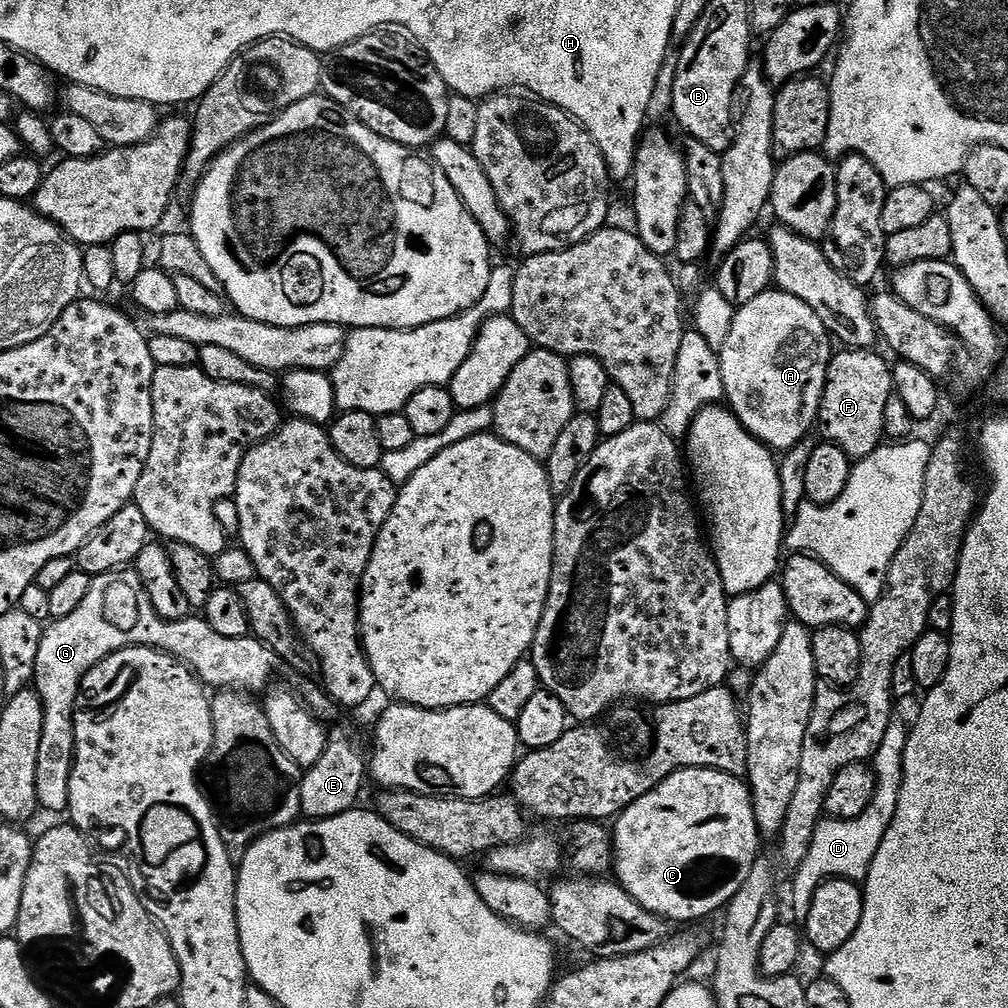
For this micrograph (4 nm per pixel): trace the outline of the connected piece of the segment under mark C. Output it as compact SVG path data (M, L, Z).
M684 768L681 772L667 776L663 782L657 784L654 790L650 790L645 796L638 798L638 802L634 802L615 817L615 824L616 828L613 827L611 833L616 883L621 884L626 890L626 894L630 894L630 898L634 898L634 902L638 902L638 906L650 910L655 916L664 917L668 922L673 922L672 920L700 920L703 916L710 915L711 912L718 911L717 913L719 913L734 898L734 894L738 894L738 890L742 890L742 882L746 882L750 870L761 855L762 837L760 828L754 822L752 794L748 791L747 783L739 776L731 776L713 768Z

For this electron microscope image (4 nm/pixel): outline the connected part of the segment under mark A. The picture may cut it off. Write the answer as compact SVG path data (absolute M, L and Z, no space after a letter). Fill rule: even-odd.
M769 290L758 294L754 302L746 302L735 309L733 326L730 328L730 334L727 335L726 344L720 349L720 365L722 366L722 382L724 383L724 395L726 397L727 407L742 422L742 426L751 436L756 436L762 443L768 445L773 450L787 450L792 448L800 440L809 439L811 430L817 423L820 415L820 399L824 393L824 383L828 381L828 364L832 361L834 355L833 341L828 335L826 326L822 326L822 318L802 302L802 298L794 298L794 294L786 294L779 290Z

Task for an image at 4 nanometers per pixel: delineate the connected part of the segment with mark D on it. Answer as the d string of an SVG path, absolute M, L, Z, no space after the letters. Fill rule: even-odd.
M900 718L893 719L889 724L874 757L876 793L870 806L866 806L866 810L862 810L858 818L849 820L824 818L817 824L806 856L794 869L793 876L796 877L792 880L792 912L797 916L795 917L797 921L807 921L810 902L825 880L862 882L867 878L870 862L874 862L874 854L878 854L882 838L886 838L886 830L894 818L894 810L898 810L898 794L902 790L904 751L909 731L909 725L907 723L904 725Z

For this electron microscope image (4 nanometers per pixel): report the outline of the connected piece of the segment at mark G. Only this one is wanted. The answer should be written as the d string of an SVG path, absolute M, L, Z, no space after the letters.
M121 570L95 577L90 594L86 594L82 606L78 606L74 614L66 614L66 618L52 620L43 629L38 647L32 684L42 698L44 717L34 786L38 786L38 805L43 811L44 808L48 812L61 814L68 811L70 774L76 753L74 714L82 678L110 654L133 646L156 648L159 652L178 658L191 672L196 673L201 684L212 690L263 693L273 683L272 675L278 665L278 657L251 635L226 638L196 614L190 614L185 620L162 619L158 610L150 606L150 594L146 594L135 570Z

